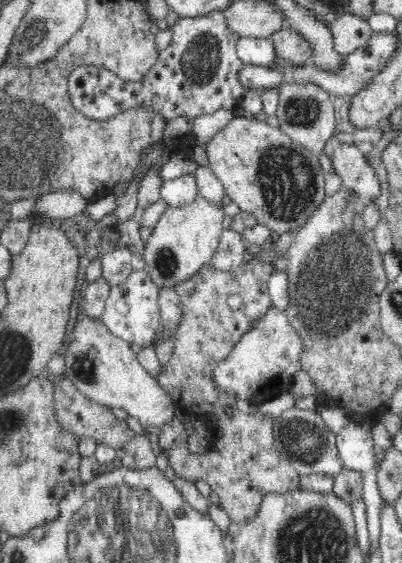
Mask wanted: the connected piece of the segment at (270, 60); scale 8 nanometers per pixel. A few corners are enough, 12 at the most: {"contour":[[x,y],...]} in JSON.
{"contour":[[240,37],[236,52],[245,65],[279,63],[270,38]]}

